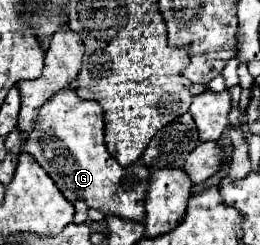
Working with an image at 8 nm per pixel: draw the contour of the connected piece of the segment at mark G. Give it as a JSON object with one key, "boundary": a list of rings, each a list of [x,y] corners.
{"boundary":[[[66,87],[64,91],[58,91],[40,107],[34,129],[28,133],[22,151],[30,153],[40,167],[52,177],[52,181],[58,185],[62,195],[68,201],[84,199],[88,207],[100,209],[106,215],[118,215],[122,219],[142,221],[144,219],[144,199],[146,199],[146,185],[148,185],[148,169],[144,165],[130,165],[126,169],[120,167],[120,163],[108,153],[104,143],[104,113],[102,107],[94,99],[80,99],[74,87]]]}

